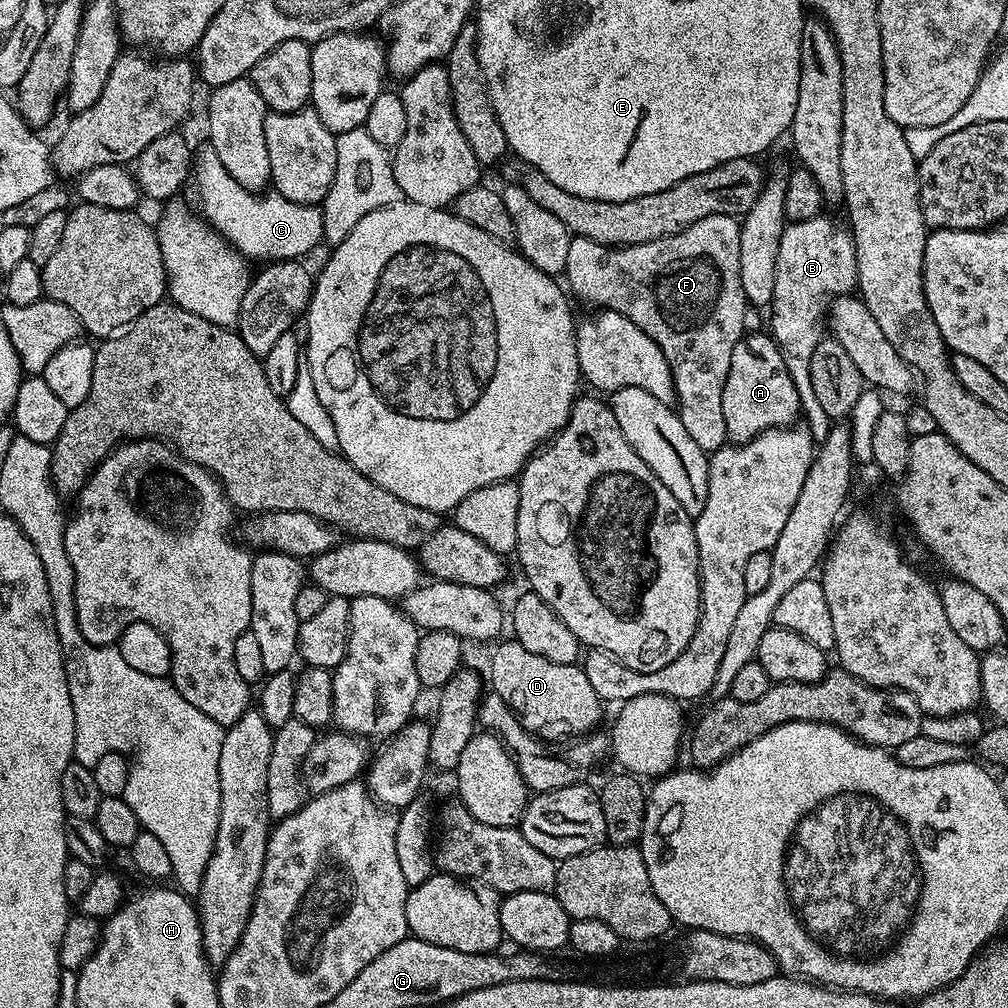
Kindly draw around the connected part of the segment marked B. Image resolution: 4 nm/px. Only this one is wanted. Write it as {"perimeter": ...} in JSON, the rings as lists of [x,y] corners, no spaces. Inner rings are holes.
{"perimeter":[[[828,214],[815,216],[806,222],[785,223],[782,242],[778,242],[774,298],[770,305],[770,335],[779,346],[786,370],[794,382],[794,390],[798,390],[800,395],[803,423],[816,442],[825,440],[833,421],[826,410],[822,410],[818,398],[814,398],[814,386],[810,386],[810,358],[820,341],[825,339],[830,302],[838,296],[849,295],[857,287],[856,247],[851,231],[841,224],[835,224]]]}

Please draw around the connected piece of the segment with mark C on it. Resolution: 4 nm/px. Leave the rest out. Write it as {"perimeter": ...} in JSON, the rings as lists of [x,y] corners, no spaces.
{"perimeter":[[[201,143],[201,148],[197,147],[194,152],[194,176],[197,177],[196,188],[200,191],[200,204],[204,207],[203,215],[206,217],[207,223],[211,224],[241,256],[247,258],[249,261],[255,262],[275,262],[277,260],[300,260],[304,258],[307,252],[315,250],[319,244],[322,244],[324,240],[324,213],[315,204],[299,204],[298,202],[290,202],[290,198],[282,198],[274,190],[265,191],[263,194],[258,192],[251,192],[246,190],[246,186],[240,186],[238,182],[234,182],[234,178],[230,178],[230,170],[226,170],[226,166],[222,166],[221,160],[218,158],[218,154],[214,154],[214,146],[210,143]]]}

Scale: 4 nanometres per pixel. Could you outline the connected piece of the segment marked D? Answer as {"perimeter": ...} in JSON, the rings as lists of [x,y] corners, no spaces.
{"perimeter":[[[515,638],[505,644],[497,643],[488,660],[488,676],[492,679],[491,691],[520,720],[520,725],[545,742],[553,742],[559,736],[579,738],[591,733],[600,720],[602,701],[594,694],[583,667],[579,663],[550,662],[539,654],[530,654]]]}

